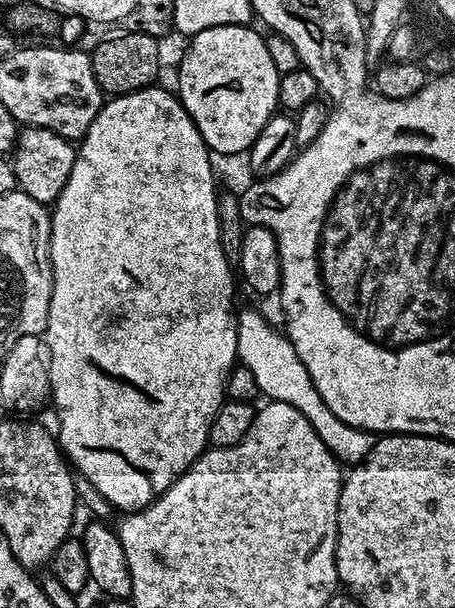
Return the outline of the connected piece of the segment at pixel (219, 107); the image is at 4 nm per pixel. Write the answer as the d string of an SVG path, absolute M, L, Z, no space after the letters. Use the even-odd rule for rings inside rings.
M251 25L206 28L206 32L191 35L188 51L180 62L180 90L178 97L186 112L194 120L202 140L214 153L234 153L249 150L258 140L258 132L266 128L266 120L278 110L280 73L266 52L265 35L251 30Z

